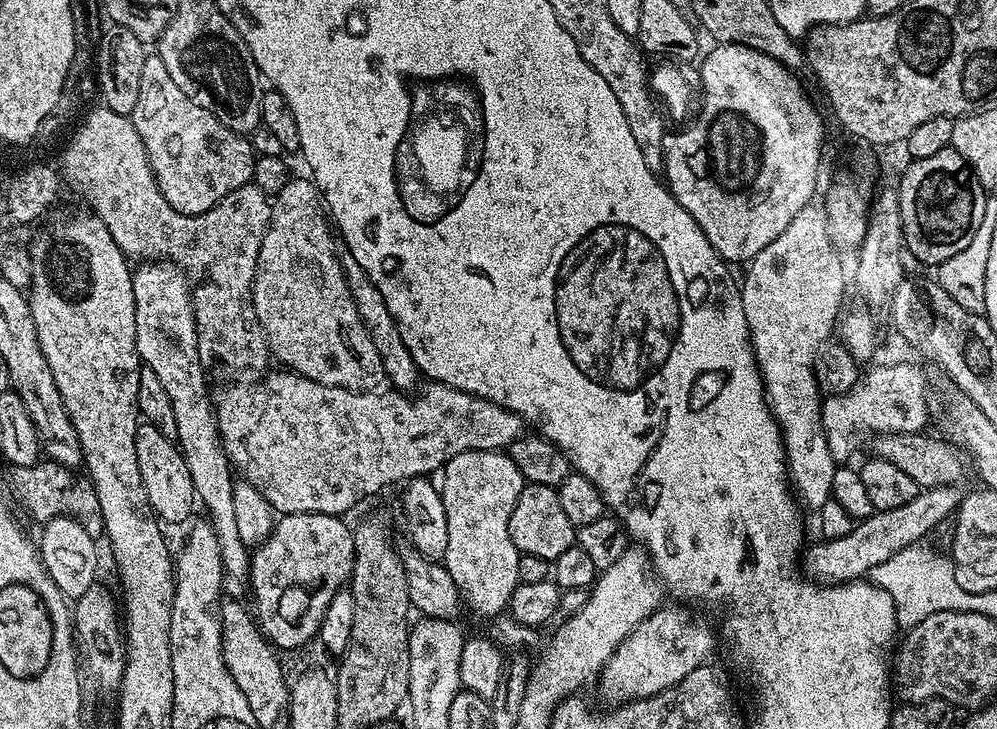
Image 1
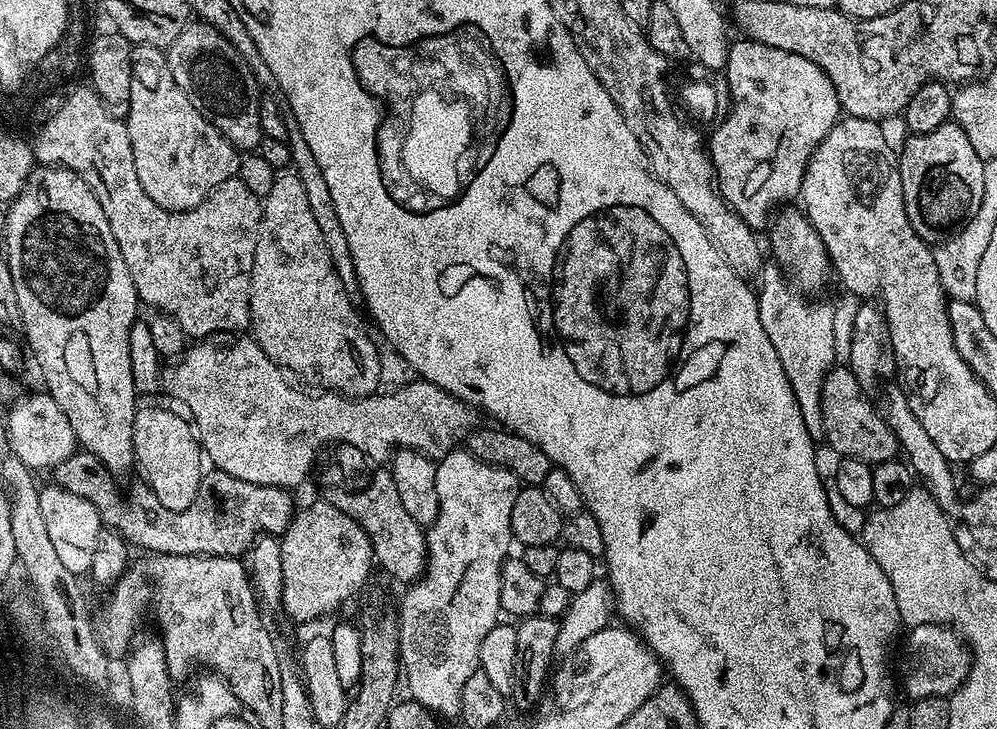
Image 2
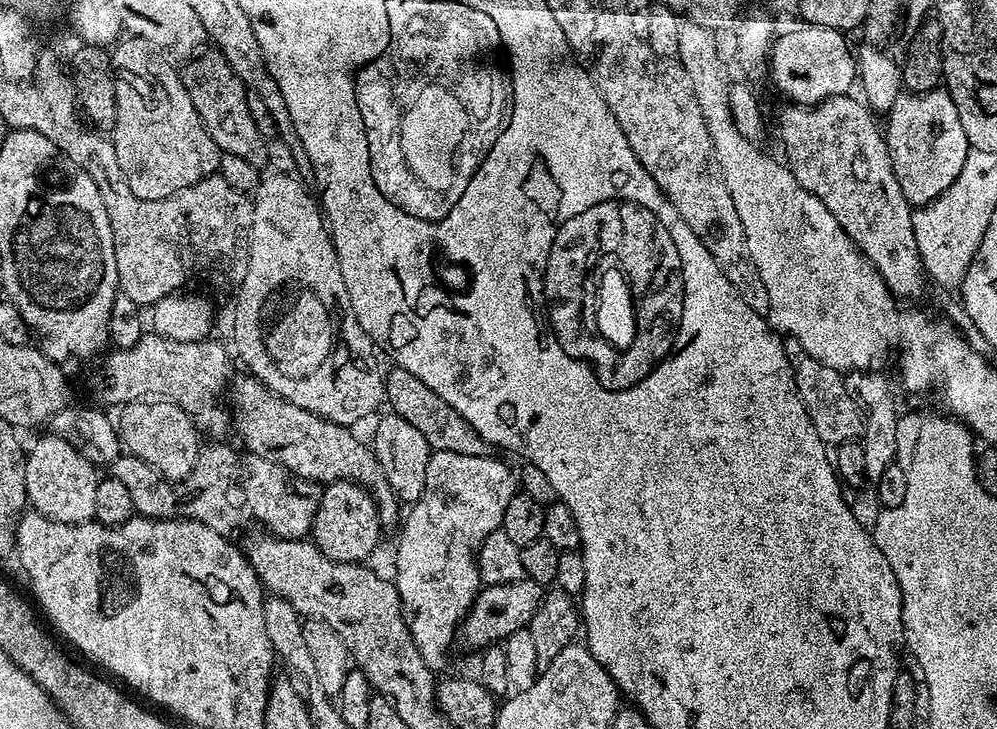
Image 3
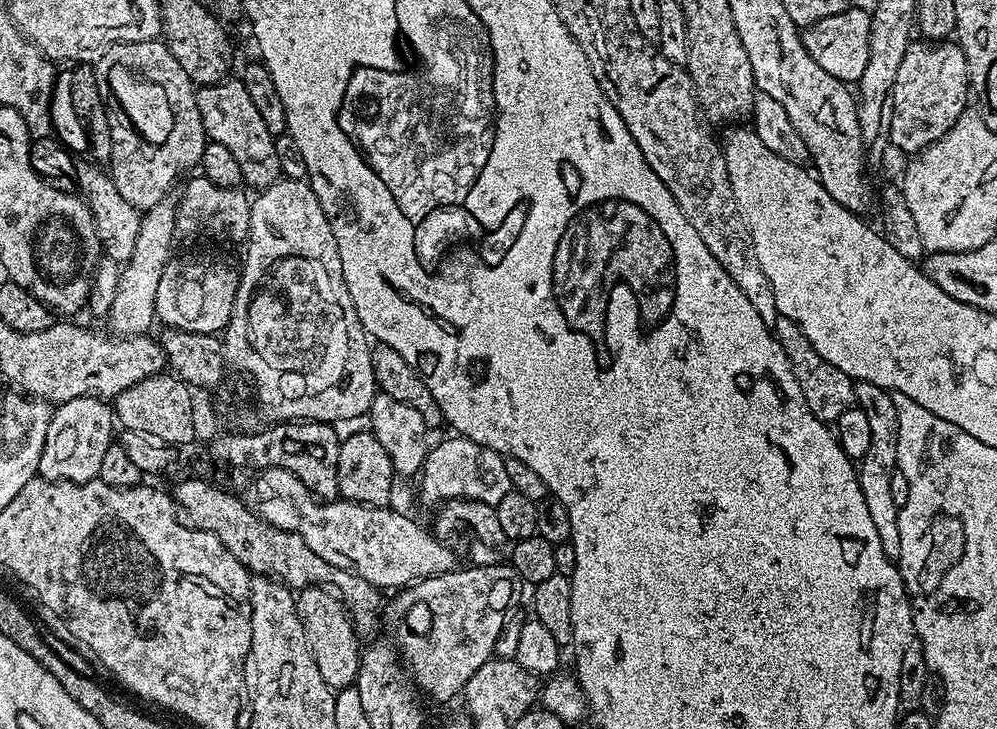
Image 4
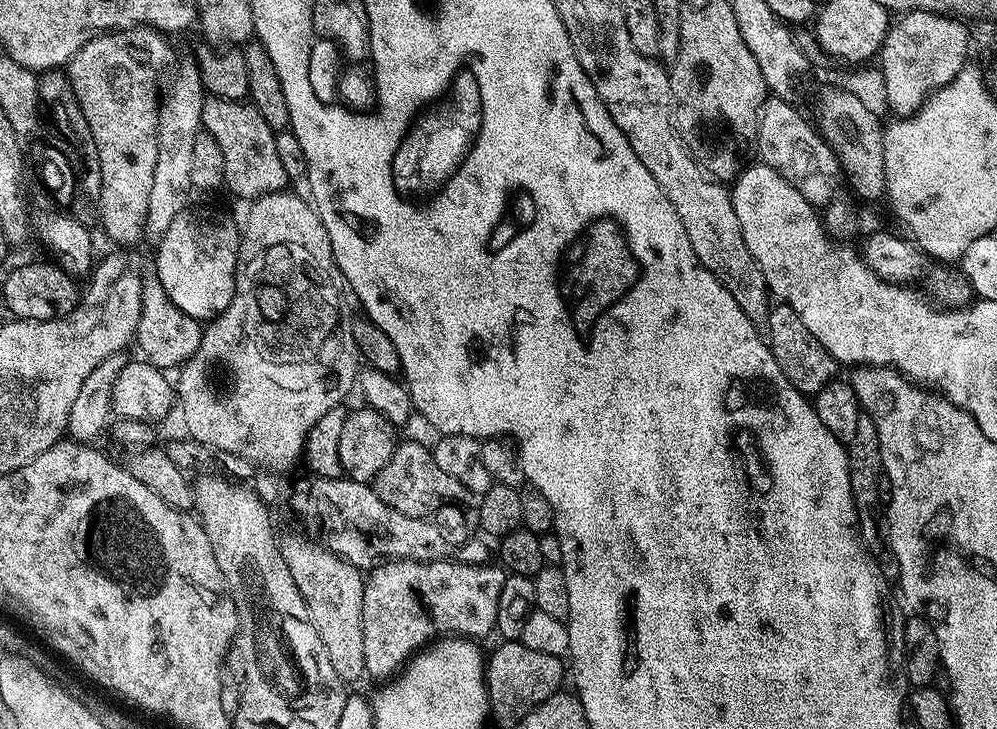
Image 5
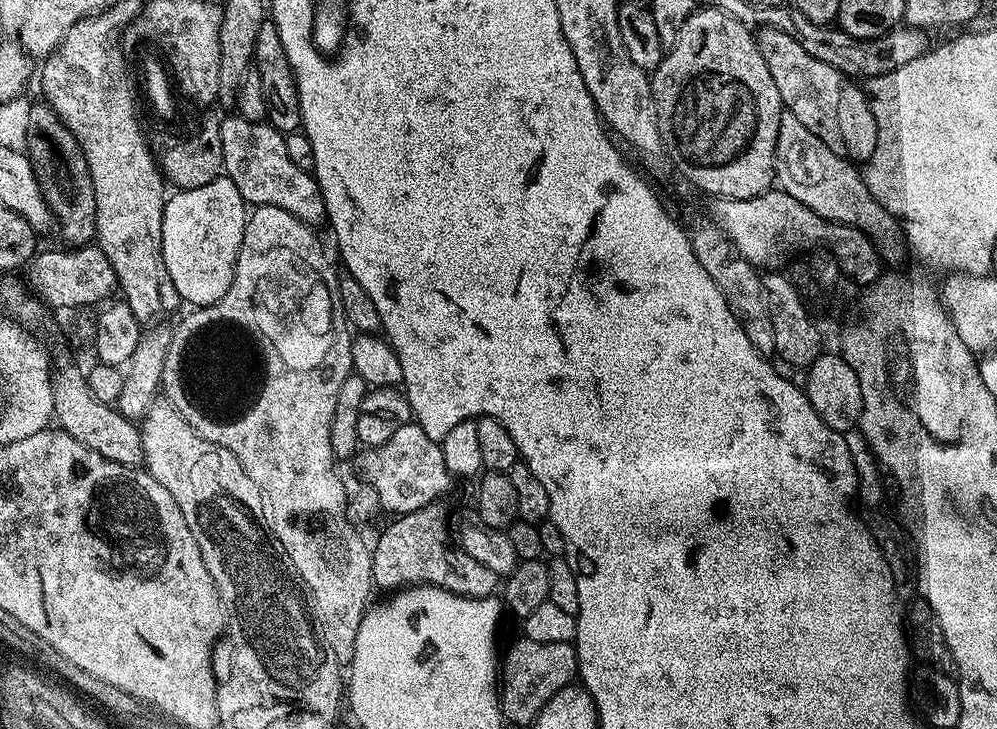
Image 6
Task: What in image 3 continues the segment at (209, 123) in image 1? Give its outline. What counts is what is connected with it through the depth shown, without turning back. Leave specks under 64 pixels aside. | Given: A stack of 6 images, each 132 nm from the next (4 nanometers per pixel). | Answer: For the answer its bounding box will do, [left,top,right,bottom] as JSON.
[110,38,221,200]

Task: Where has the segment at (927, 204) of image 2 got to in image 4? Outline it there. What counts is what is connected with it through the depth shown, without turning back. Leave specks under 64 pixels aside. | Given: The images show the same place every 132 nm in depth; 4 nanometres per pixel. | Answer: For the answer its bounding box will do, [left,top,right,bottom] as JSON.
[890,42,970,154]

